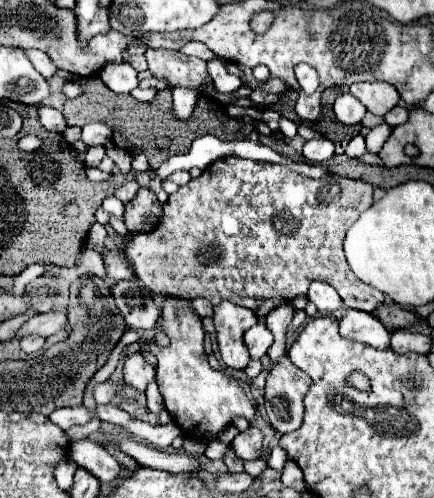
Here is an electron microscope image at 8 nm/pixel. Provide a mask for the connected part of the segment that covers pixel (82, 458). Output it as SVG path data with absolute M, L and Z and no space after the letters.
M93 440L73 442L69 446L69 454L79 468L97 476L99 482L113 482L119 476L119 462L101 444L93 444Z

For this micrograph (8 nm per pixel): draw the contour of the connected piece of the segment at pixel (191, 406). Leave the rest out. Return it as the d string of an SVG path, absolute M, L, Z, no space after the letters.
M177 298L163 300L161 328L171 338L171 344L167 348L159 348L155 344L141 344L141 346L145 346L143 350L149 350L159 360L157 384L165 398L165 408L171 412L173 420L181 426L185 436L209 440L215 438L219 432L223 432L231 424L233 416L243 416L247 420L253 420L255 408L247 400L237 380L209 366L203 348L205 332L193 304L189 300L177 300Z

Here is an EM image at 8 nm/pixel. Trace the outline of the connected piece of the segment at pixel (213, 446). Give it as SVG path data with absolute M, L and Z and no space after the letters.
M211 440L211 442L207 444L205 456L207 456L209 460L221 460L221 458L225 456L225 452L227 452L227 444L225 444L225 442L221 442L221 440Z

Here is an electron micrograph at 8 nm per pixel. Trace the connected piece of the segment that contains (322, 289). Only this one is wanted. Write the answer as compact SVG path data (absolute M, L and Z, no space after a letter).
M313 282L309 286L307 298L309 298L309 302L313 302L319 308L321 314L333 314L343 306L337 290L327 282Z

